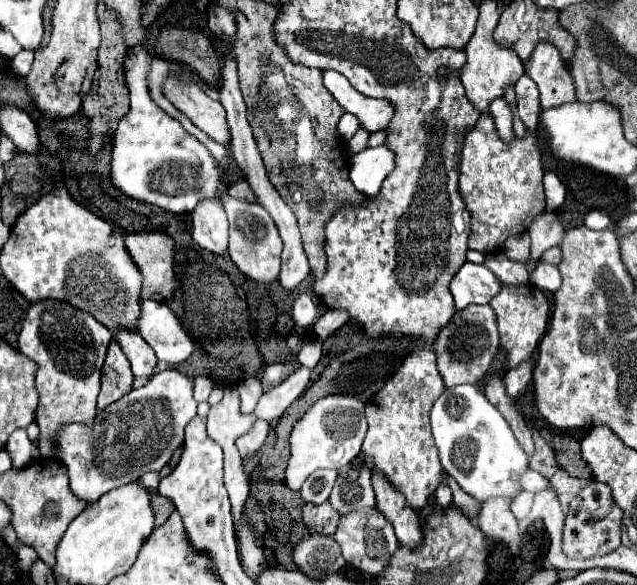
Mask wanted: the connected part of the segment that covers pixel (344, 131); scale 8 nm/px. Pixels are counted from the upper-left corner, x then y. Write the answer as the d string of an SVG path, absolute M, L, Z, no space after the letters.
M348 112L340 118L340 124L336 126L338 136L340 136L344 142L348 142L348 140L354 136L356 128L360 128L360 122L356 120L356 116L352 116L352 114L348 114Z

